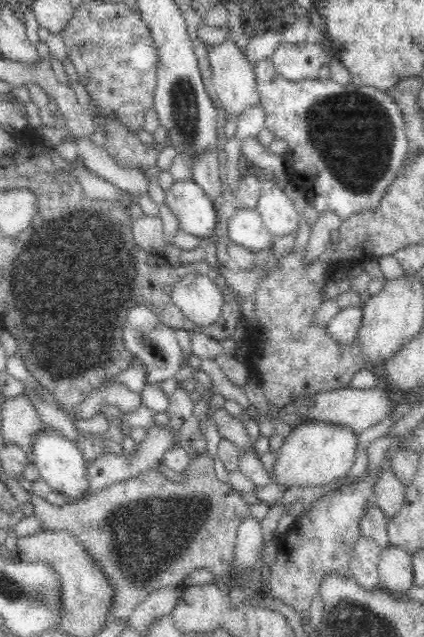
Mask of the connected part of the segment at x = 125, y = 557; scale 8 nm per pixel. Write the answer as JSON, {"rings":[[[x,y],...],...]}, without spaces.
{"rings":[[[206,451],[198,452],[194,458],[190,458],[182,481],[168,481],[153,468],[139,477],[108,485],[76,502],[66,502],[61,506],[52,505],[31,494],[29,502],[34,508],[34,515],[41,519],[41,529],[72,532],[82,548],[86,548],[86,552],[100,564],[102,572],[106,572],[110,584],[114,586],[114,603],[109,620],[127,621],[138,604],[153,591],[179,585],[189,578],[194,569],[206,568],[225,582],[231,575],[228,555],[232,555],[232,535],[237,535],[236,527],[239,527],[242,519],[251,515],[250,505],[238,490],[217,479],[211,455]]]}

